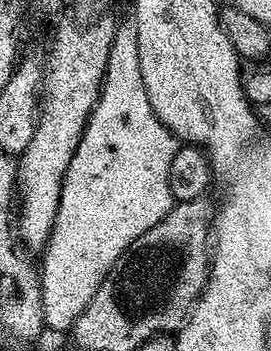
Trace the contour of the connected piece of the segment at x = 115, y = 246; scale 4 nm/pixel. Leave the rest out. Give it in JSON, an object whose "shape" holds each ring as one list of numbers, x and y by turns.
{"shape":[[127,19,124,25,123,22,116,24,115,38,109,47,109,63,105,67,103,86,99,92,97,103,89,115,85,131,77,143,77,151,73,151,73,159,69,159,69,171,65,171,65,179,61,187,61,199,57,207,57,217,53,223,53,229,47,244,41,253,43,265,41,261,39,282,41,283,43,324,48,330,52,329,54,325,63,325,70,330,76,319,81,315,81,311,85,311,85,307,89,307,89,299,93,299,93,295,97,295,97,287,101,287,101,283,109,275,109,271,117,263,117,259,121,259,123,252,134,241,141,239,141,235,145,235,145,231,149,231,149,227,154,227,155,224,161,223,161,219,165,219,165,215,171,210,173,204,173,198,169,191,169,162,173,160,173,155,177,155,180,144,179,138,174,137,163,126,161,119,157,119,157,115,153,115,153,111,149,107,149,97,145,95,145,85,141,83,141,59,137,56,137,27,134,20]]}

